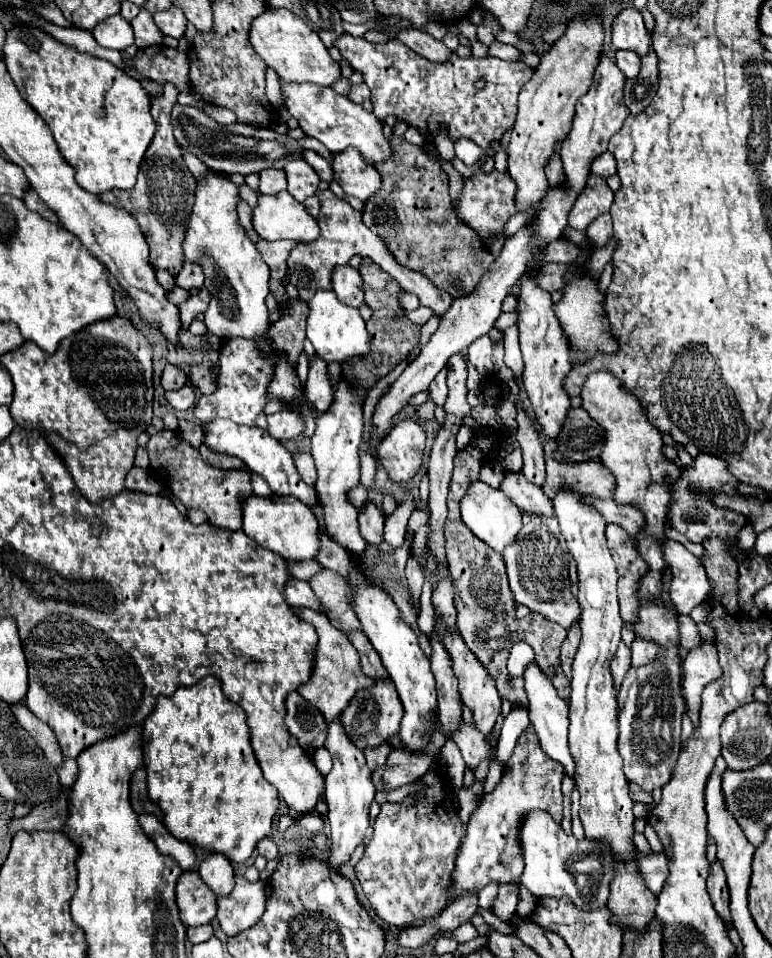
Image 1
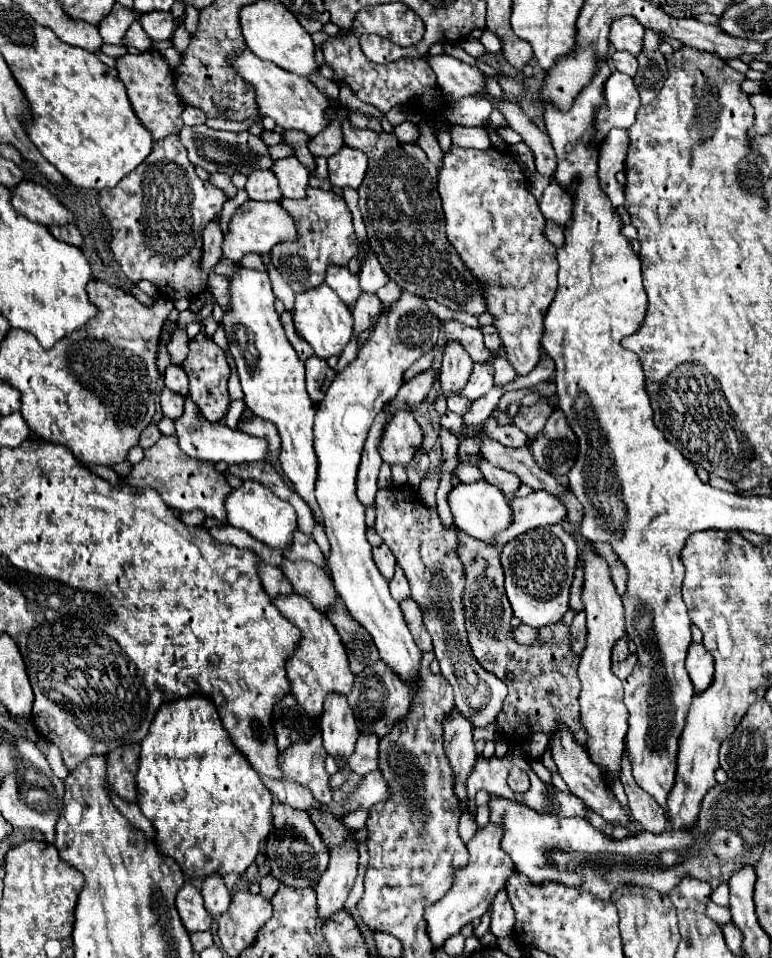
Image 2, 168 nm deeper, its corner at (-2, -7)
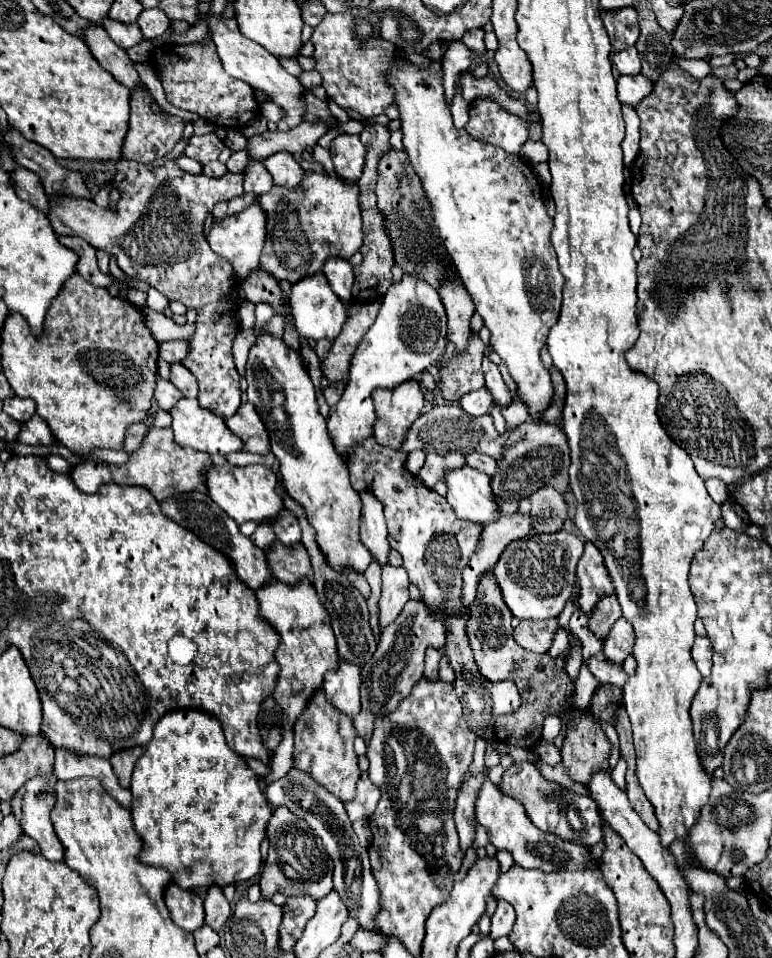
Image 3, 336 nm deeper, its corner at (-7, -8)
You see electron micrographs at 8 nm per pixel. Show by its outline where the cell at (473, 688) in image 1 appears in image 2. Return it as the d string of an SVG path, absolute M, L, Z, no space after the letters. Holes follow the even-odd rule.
M392 485L388 489L378 489L376 493L376 533L394 553L398 565L406 573L410 583L412 599L418 603L424 619L426 631L434 641L434 655L440 663L440 673L454 687L454 701L458 711L466 711L466 719L474 727L486 727L496 721L502 709L504 697L508 695L506 685L482 669L482 665L472 655L464 627L464 569L458 559L458 535L456 527L444 527L438 511L422 503L412 485Z

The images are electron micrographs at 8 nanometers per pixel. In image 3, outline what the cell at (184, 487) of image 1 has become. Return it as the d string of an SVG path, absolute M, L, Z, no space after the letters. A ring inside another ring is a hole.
M151 428L149 434L145 436L145 446L141 450L135 450L129 454L129 460L121 466L115 464L103 464L103 462L83 462L77 464L71 472L73 482L81 486L85 492L95 492L101 482L117 482L117 484L129 484L129 486L145 486L153 492L157 502L165 502L169 498L175 498L179 494L189 494L189 492L201 492L209 496L205 476L209 468L213 466L209 454L197 452L193 448L183 448L177 446L173 440L173 430L169 428Z

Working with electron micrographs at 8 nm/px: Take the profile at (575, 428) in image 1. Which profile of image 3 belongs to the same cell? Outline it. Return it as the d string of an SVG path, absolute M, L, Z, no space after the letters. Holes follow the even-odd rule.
M529 420L513 428L505 444L505 462L497 464L497 474L491 478L493 494L497 494L497 504L501 504L501 514L513 514L519 508L521 498L527 498L549 484L563 494L569 486L569 462L567 436L557 424L539 424Z

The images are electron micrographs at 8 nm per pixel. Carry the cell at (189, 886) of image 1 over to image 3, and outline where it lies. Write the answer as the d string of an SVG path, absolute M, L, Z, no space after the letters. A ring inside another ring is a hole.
M169 884L165 890L165 902L173 916L173 922L183 930L195 932L205 924L203 898L191 890L183 890L177 884Z

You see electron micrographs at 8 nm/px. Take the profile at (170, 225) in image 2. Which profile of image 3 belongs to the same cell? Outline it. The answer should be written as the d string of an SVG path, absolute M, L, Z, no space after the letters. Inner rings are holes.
M125 160L117 166L113 186L121 192L117 212L103 210L87 198L51 198L47 212L51 228L55 234L79 236L95 248L109 252L127 278L147 282L169 300L179 300L187 308L199 310L195 334L189 340L191 352L183 364L199 382L199 406L221 418L233 416L241 406L239 374L231 356L231 344L239 330L239 314L237 308L231 308L227 302L235 284L233 268L209 248L203 222L215 204L233 200L237 192L243 192L243 172L209 178L181 170L175 160L163 166Z

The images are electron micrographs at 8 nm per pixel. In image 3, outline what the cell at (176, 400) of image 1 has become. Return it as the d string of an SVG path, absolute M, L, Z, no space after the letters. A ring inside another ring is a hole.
M163 378L157 380L155 400L157 400L157 404L159 404L161 410L167 410L169 412L177 404L177 400L181 400L181 398L183 398L181 392L169 380L163 380Z

